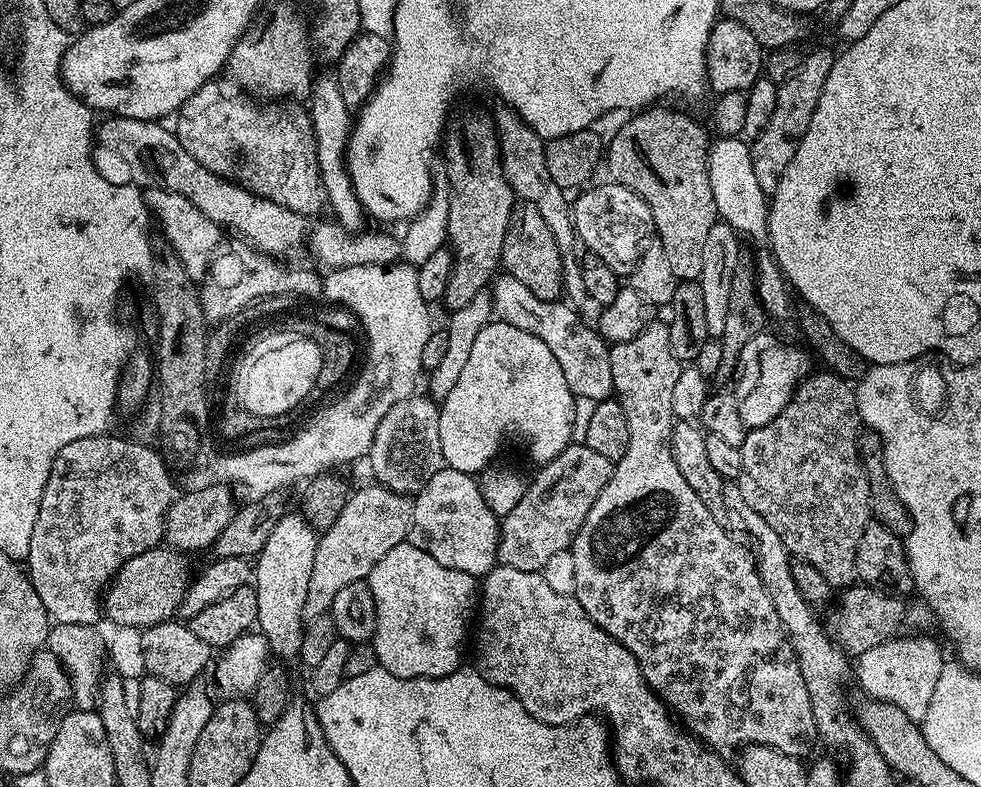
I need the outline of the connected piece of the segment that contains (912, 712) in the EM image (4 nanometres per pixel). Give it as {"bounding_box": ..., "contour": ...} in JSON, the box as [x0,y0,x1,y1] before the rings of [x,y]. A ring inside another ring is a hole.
{"bounding_box":[854,634,946,722],"contour":[[[901,634],[894,640],[866,650],[855,661],[854,676],[860,679],[860,688],[865,697],[893,704],[914,722],[923,721],[934,696],[934,686],[938,686],[940,671],[946,667],[946,660],[940,648],[928,634]]]}

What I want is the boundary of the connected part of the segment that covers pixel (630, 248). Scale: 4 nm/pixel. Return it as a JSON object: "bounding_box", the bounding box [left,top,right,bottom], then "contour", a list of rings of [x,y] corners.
{"bounding_box":[570,182,654,274],"contour":[[[615,182],[607,183],[584,190],[589,192],[579,193],[581,196],[574,200],[570,208],[572,227],[576,229],[579,243],[585,244],[583,247],[587,251],[602,258],[602,262],[606,262],[617,274],[628,274],[654,232],[650,206],[646,206],[634,190]]]}

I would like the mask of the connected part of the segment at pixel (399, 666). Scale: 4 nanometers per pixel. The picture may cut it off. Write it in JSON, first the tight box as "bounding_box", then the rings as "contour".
{"bounding_box":[367,542,478,680],"contour":[[[407,542],[394,546],[382,557],[382,562],[370,570],[367,578],[370,594],[374,594],[376,607],[376,635],[371,643],[376,647],[376,662],[403,680],[436,680],[439,676],[449,676],[461,667],[460,655],[464,652],[464,639],[469,639],[468,615],[473,615],[474,601],[478,596],[477,577],[462,570],[450,570],[418,550],[418,546]]]}

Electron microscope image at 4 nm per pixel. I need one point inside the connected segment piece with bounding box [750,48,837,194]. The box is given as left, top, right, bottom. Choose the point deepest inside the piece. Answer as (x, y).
(798, 97)

